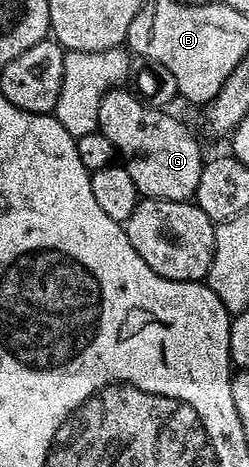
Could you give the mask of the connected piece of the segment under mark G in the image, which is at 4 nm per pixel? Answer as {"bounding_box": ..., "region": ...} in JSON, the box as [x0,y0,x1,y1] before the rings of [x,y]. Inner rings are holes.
{"bounding_box":[98,88,205,201],"region":[[[125,88],[110,89],[101,99],[98,132],[113,143],[118,160],[129,171],[140,198],[191,201],[205,160],[198,139],[171,111],[153,109],[130,88]]]}

